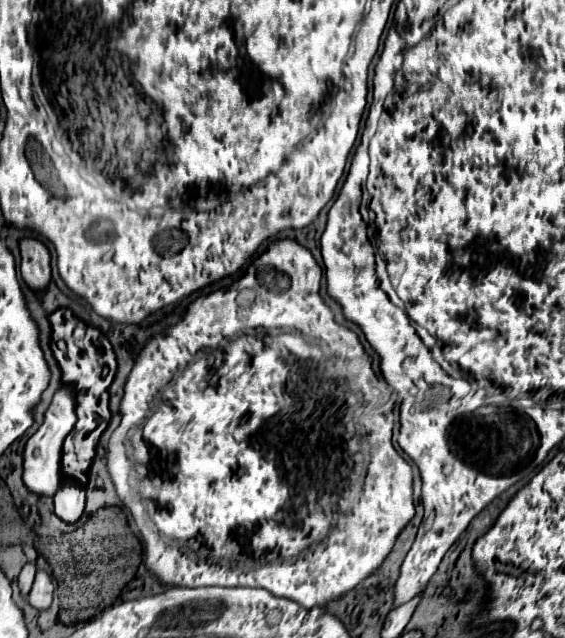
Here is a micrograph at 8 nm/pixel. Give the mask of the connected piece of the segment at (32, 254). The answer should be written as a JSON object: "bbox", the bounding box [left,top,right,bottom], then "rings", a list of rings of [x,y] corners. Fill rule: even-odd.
{"bbox":[20,237,52,291],"rings":[[[24,237],[20,243],[20,255],[22,255],[22,263],[20,263],[20,273],[22,279],[36,291],[42,291],[52,275],[52,267],[50,267],[50,251],[48,247],[34,237]]]}

